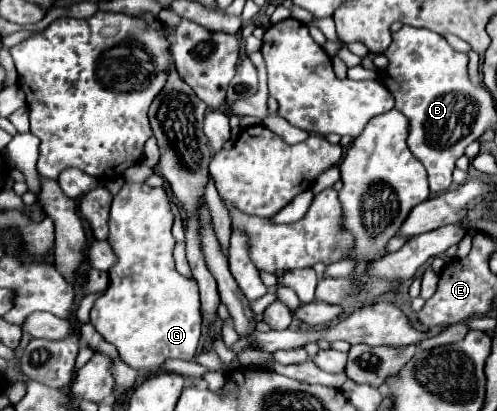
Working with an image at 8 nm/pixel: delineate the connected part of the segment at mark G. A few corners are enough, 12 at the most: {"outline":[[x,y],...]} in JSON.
{"outline":[[125,184],[93,328],[131,368],[193,360],[197,282],[163,188]]}

